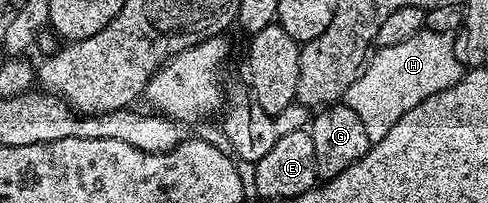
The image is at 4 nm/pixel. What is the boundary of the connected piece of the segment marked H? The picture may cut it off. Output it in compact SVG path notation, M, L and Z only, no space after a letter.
M422 31L411 35L411 39L403 39L403 43L378 48L365 66L363 75L351 83L343 101L355 111L355 115L359 115L367 130L367 139L372 143L383 139L383 135L387 135L387 131L391 131L411 107L419 107L423 99L447 91L447 87L459 83L462 75L463 65L454 38L447 33Z

